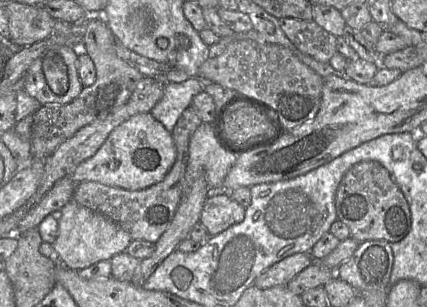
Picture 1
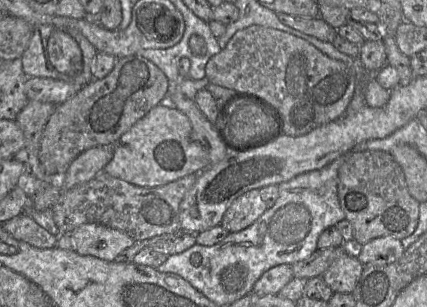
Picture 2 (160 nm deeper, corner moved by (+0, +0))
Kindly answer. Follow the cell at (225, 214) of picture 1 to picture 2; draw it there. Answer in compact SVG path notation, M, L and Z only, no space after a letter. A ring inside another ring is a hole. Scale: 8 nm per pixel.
M252 189L229 205L220 225L229 233L241 231L257 220L267 208L259 189Z

